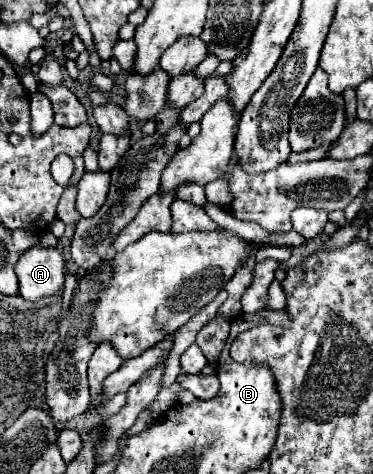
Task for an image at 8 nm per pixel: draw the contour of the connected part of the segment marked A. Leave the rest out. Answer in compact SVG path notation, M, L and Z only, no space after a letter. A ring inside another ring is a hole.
M32 246L16 264L20 296L30 302L54 296L64 286L64 258L56 248Z

